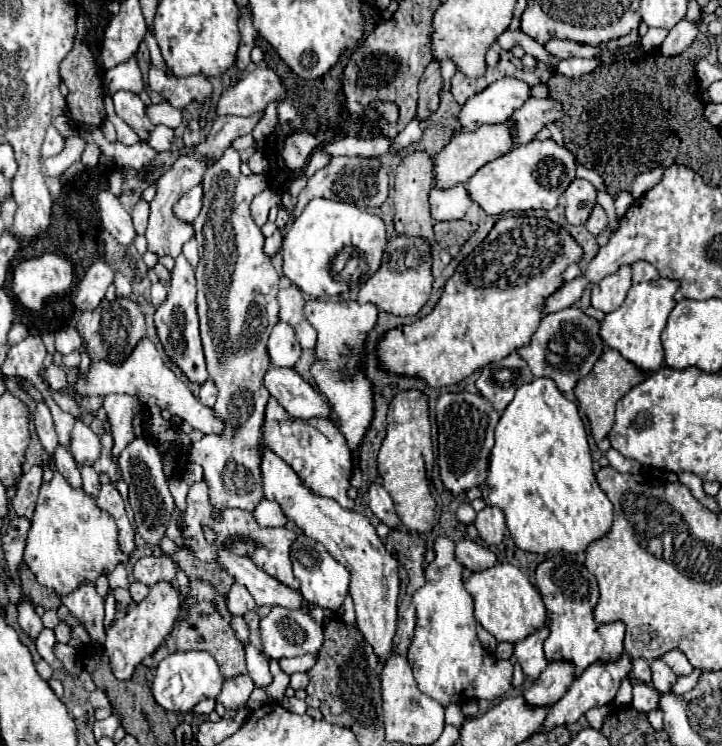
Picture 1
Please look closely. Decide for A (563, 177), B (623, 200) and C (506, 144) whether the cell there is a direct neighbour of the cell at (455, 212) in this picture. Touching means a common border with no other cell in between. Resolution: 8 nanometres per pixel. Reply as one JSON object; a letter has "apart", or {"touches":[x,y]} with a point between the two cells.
{"A":{"touches":[467,193]},"B":"apart","C":{"touches":[448,188]}}

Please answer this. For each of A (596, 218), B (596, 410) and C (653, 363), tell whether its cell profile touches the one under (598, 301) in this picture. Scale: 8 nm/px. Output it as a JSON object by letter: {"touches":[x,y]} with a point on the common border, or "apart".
{"A":"apart","B":"apart","C":{"touches":[622,301]}}

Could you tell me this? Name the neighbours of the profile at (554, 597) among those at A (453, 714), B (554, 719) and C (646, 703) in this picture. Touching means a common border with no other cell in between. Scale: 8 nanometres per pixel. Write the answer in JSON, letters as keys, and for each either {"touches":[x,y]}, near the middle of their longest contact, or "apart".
{"A":"apart","B":{"touches":[602,662]},"C":"apart"}

